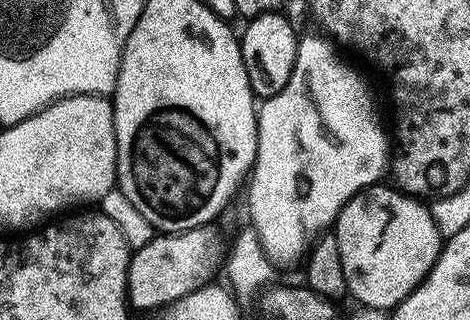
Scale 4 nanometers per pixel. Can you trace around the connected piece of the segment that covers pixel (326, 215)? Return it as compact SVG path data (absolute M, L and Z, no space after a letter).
M322 33L307 34L298 39L296 48L296 62L293 64L292 75L281 92L277 92L272 98L262 99L257 110L259 127L257 128L257 148L255 149L255 164L249 175L247 190L247 206L251 209L250 225L259 237L264 252L276 267L295 266L308 257L309 247L315 239L328 233L334 227L336 218L339 217L341 208L357 192L366 190L368 186L376 185L382 174L386 175L389 170L389 159L393 154L393 146L389 141L389 134L383 131L383 122L379 119L379 110L375 107L375 94L367 87L367 82L338 54L336 43Z

